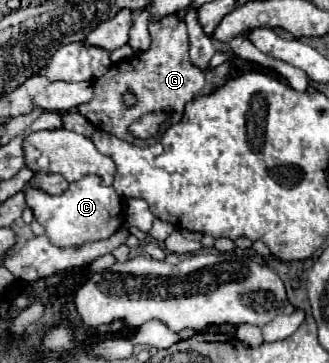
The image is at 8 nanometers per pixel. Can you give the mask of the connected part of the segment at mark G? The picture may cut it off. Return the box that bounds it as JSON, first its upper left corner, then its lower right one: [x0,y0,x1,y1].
[77,16,203,146]

